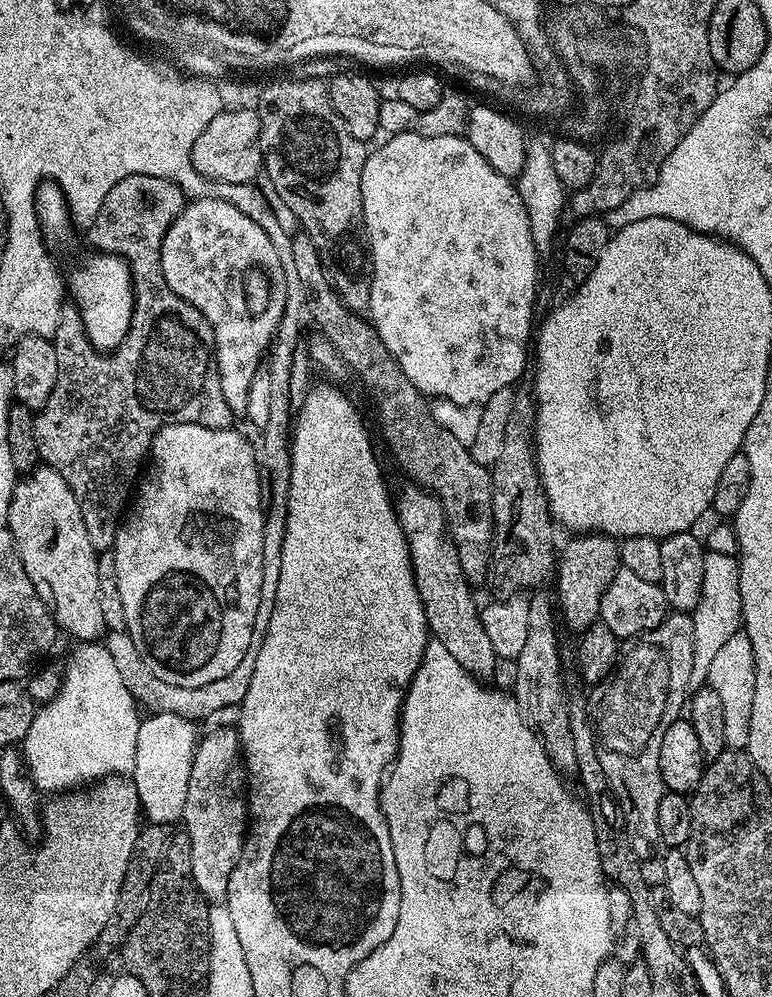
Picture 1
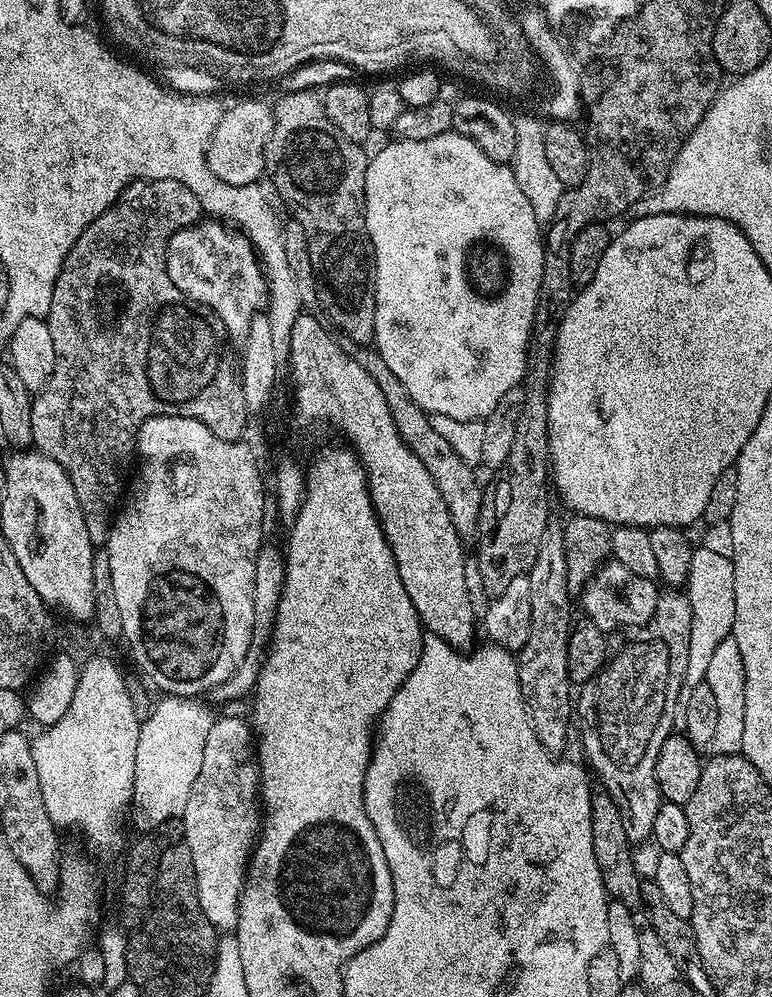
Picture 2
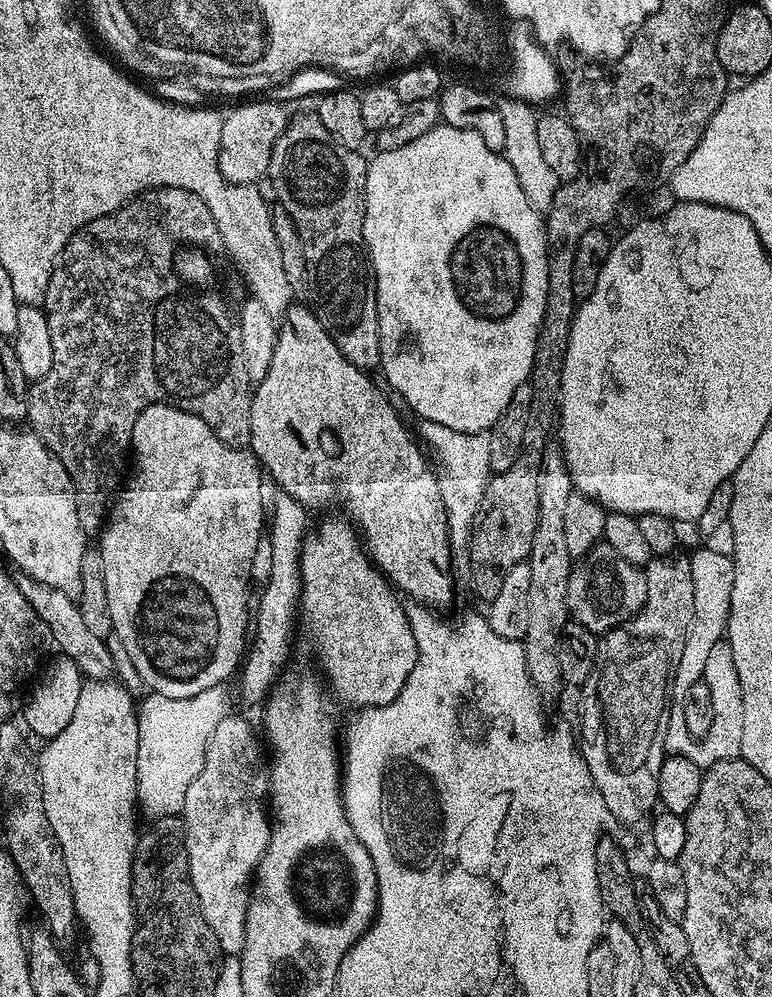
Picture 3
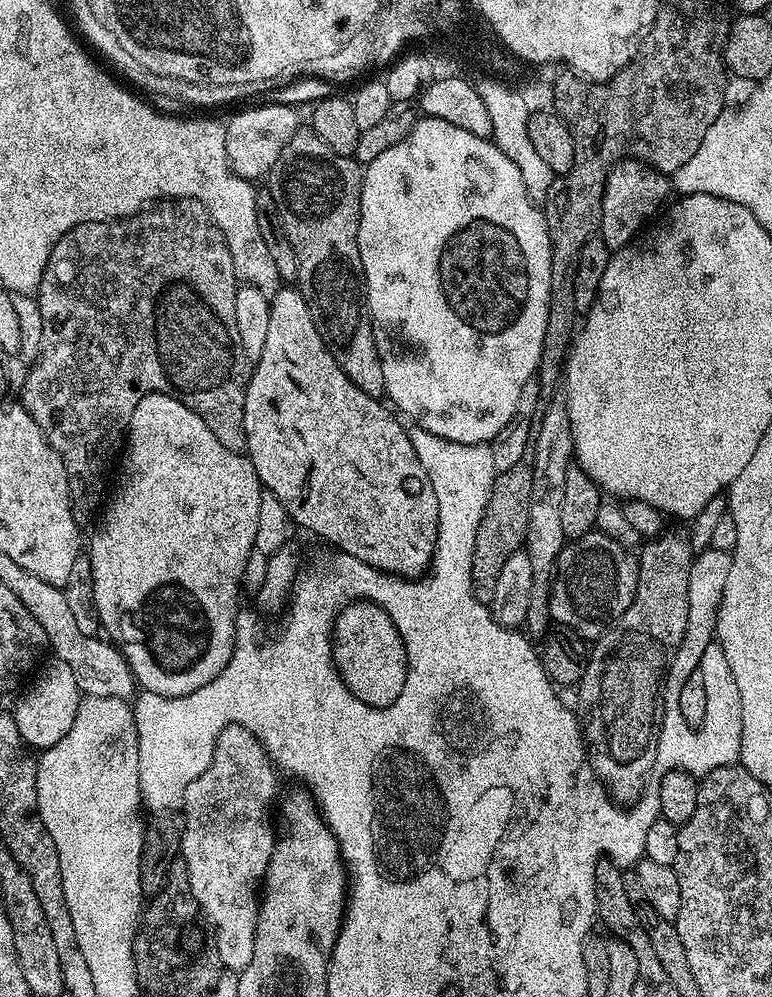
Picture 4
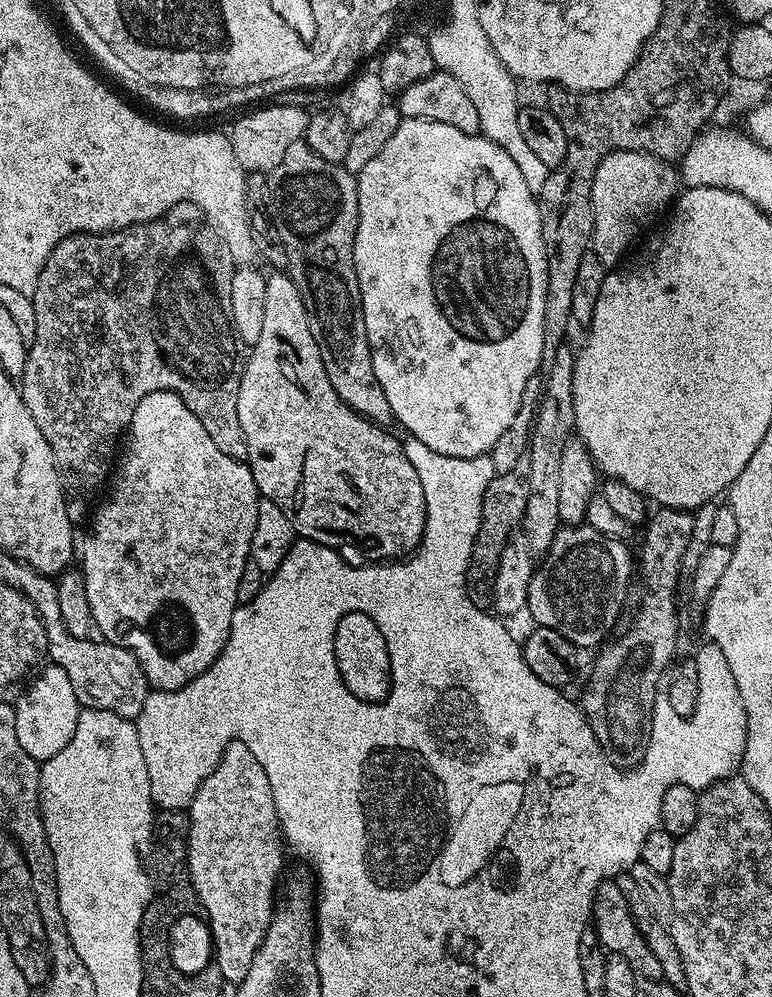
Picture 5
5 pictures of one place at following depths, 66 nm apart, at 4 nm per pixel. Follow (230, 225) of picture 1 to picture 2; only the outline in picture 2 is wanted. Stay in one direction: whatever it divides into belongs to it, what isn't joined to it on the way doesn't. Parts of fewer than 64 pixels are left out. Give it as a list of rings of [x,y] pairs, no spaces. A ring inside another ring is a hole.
[[[204,218],[178,230],[166,246],[166,270],[170,274],[170,282],[174,282],[174,286],[178,286],[178,290],[182,290],[182,294],[188,299],[205,304],[220,319],[229,337],[244,338],[246,336],[250,330],[251,320],[255,318],[252,308],[261,302],[262,284],[258,280],[264,276],[258,276],[256,268],[259,264],[254,262],[260,262],[260,257],[257,256],[251,242],[244,237],[244,233],[233,230],[227,223],[215,218]]]

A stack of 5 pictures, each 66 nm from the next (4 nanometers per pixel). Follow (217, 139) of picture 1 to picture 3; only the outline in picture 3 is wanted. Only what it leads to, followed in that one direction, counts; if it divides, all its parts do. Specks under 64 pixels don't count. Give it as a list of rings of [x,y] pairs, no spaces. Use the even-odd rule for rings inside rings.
[[[261,98],[253,104],[240,104],[232,113],[224,116],[218,166],[230,182],[256,184],[267,177],[274,146],[290,123],[290,116],[284,110],[286,108],[283,103]]]

